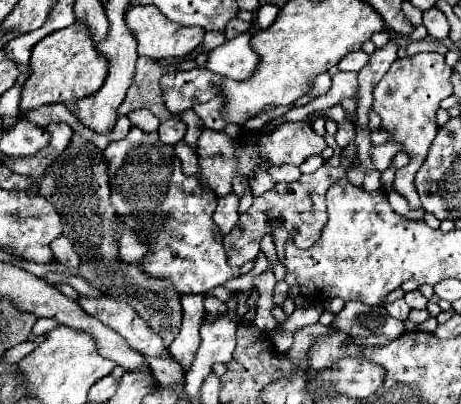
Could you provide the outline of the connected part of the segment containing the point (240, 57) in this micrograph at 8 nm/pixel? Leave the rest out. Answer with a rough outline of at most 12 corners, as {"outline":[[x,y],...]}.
{"outline":[[252,32],[208,54],[206,68],[232,80],[246,80],[258,66]]}

